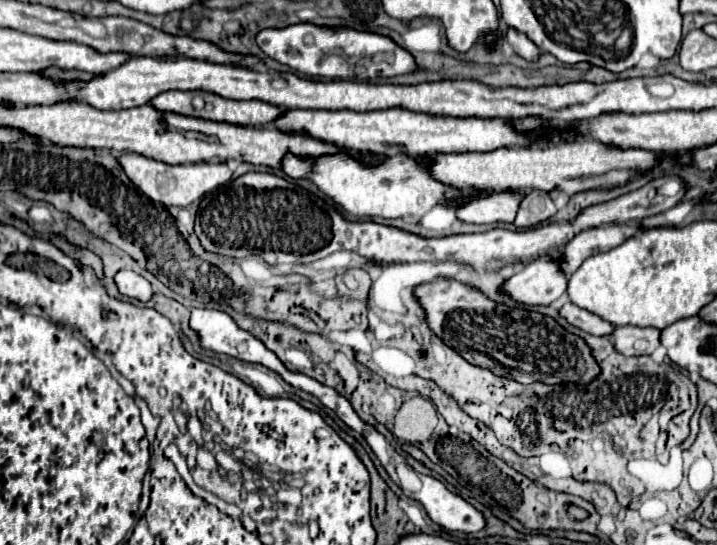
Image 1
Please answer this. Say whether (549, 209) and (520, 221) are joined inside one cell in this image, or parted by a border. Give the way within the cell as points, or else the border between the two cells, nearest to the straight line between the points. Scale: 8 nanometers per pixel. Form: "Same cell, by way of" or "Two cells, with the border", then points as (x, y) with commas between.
Same cell, by way of (534, 215)

